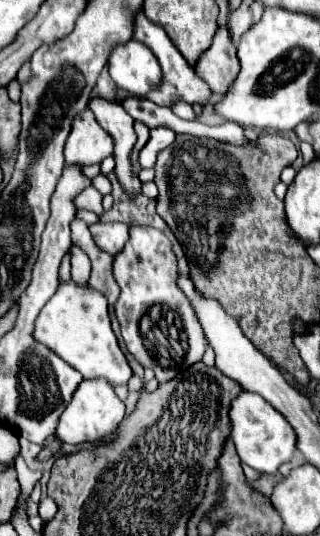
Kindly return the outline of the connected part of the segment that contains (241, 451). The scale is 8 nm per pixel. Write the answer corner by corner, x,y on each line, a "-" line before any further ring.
242,392
232,402
230,420
232,420
230,436
236,444
236,452
242,464
248,464
262,474
276,474
282,464
292,460
296,450
296,432
288,424
288,420
284,420
284,416
280,416
280,412
276,412
260,394

